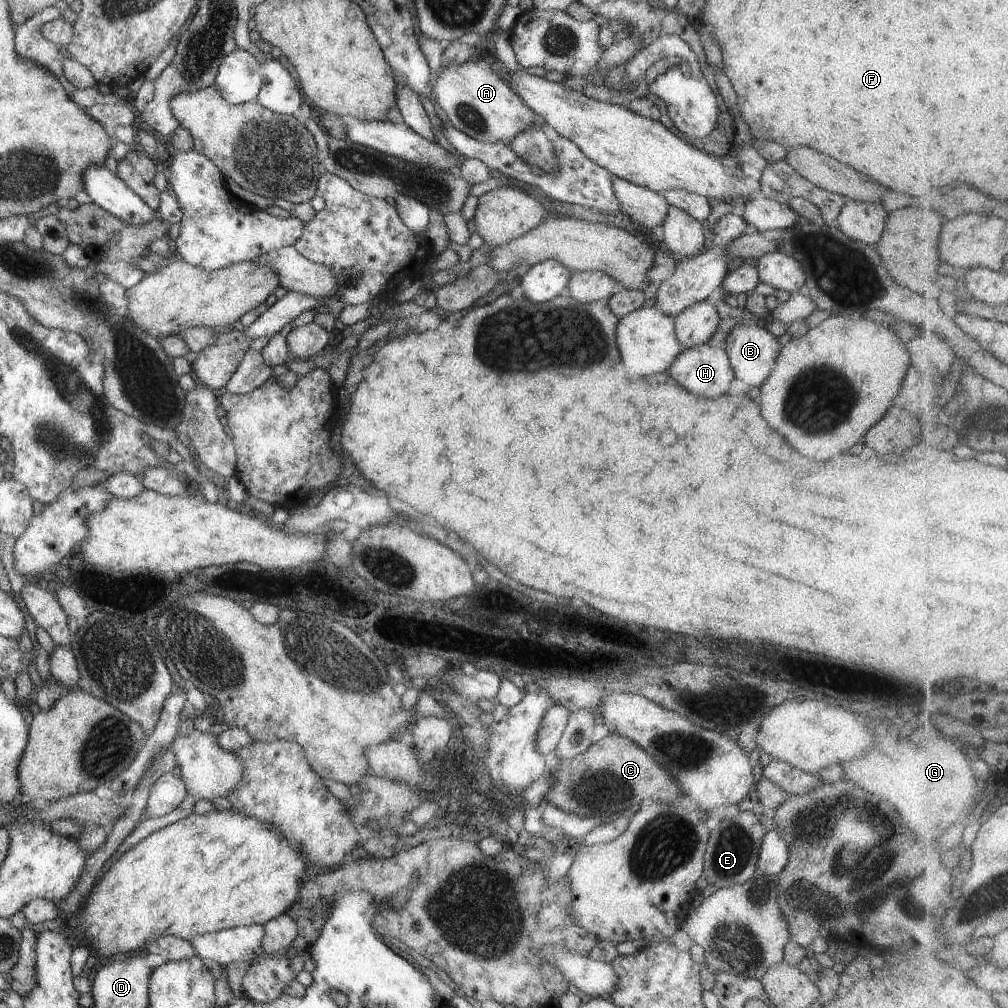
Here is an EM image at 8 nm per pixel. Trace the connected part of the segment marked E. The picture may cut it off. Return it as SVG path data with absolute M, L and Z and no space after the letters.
M740 812L733 818L725 818L709 834L703 874L716 889L729 888L750 880L756 873L760 850L765 834L768 832L761 823L761 816L753 812Z

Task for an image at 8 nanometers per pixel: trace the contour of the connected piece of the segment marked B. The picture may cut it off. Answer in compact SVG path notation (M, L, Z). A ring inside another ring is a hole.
M759 324L736 326L724 345L736 379L760 387L774 369L781 345Z

